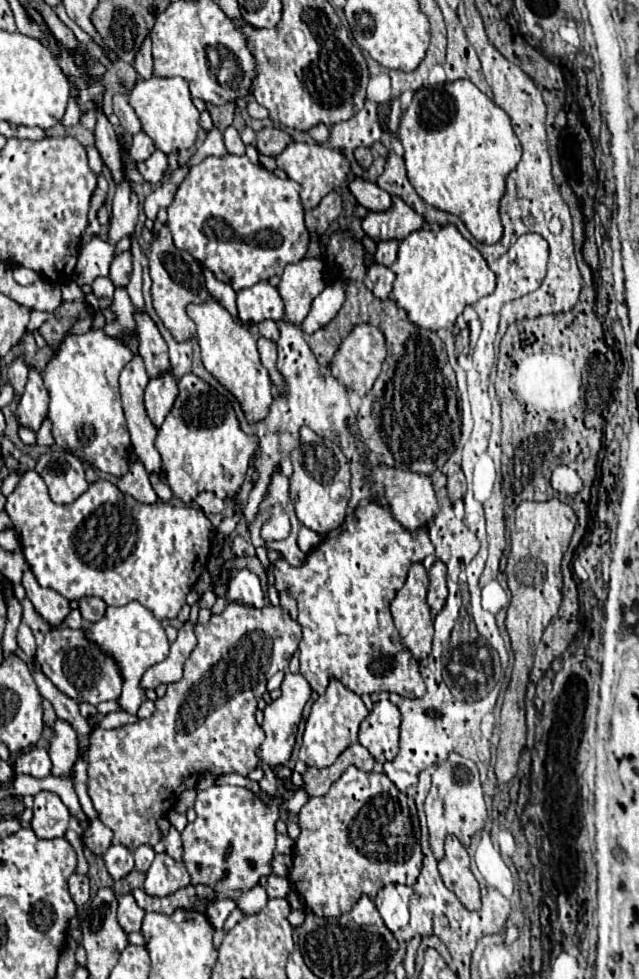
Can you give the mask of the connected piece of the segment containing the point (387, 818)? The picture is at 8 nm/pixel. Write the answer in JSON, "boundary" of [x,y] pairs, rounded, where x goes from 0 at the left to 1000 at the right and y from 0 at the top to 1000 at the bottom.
{"boundary":[[[546,783],[534,796],[518,802],[512,812],[490,814],[474,822],[468,828],[471,853],[459,865],[459,888],[452,900],[474,916],[480,931],[490,931],[496,937],[531,937],[546,933],[565,914],[574,914],[577,918],[590,916],[590,910],[599,906],[603,882],[618,882],[621,877],[621,855],[628,849],[649,847],[640,826],[631,826],[628,822],[628,810],[603,790],[571,790],[559,783]]]}

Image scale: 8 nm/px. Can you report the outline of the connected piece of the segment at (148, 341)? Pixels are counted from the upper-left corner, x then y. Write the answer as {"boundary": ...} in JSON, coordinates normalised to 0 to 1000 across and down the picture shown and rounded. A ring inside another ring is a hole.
{"boundary":[[[211,316],[211,340],[218,348],[218,363],[230,375],[233,385],[246,385],[246,381],[255,381],[264,375],[261,365],[261,350],[255,348],[246,332],[236,328],[236,324],[227,318]]]}

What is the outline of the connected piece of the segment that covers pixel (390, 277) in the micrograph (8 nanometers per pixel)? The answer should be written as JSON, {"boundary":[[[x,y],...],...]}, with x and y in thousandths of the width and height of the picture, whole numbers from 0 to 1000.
{"boundary":[[[584,269],[584,271],[574,275],[571,293],[581,295],[584,301],[593,303],[593,305],[606,305],[606,303],[612,301],[615,287],[618,287],[618,279],[615,279],[609,273],[603,273],[603,271]]]}

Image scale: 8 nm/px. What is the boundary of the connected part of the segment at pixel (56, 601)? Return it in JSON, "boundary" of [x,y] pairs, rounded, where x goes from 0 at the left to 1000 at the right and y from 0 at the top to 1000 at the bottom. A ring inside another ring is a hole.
{"boundary":[[[42,581],[36,585],[36,600],[39,600],[42,610],[49,612],[55,624],[67,630],[70,636],[77,636],[80,640],[92,640],[102,634],[102,630],[111,624],[108,614],[83,602],[67,602],[58,596],[58,591],[52,589],[49,581]]]}

